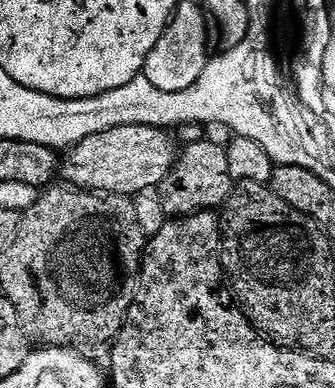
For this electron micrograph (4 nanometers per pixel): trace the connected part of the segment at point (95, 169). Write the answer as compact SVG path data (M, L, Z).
M125 125L85 137L85 141L66 152L67 159L65 155L61 163L62 178L67 178L66 182L72 188L101 191L105 195L134 197L142 191L158 188L177 158L176 140L171 140L167 135L170 134L162 127Z

